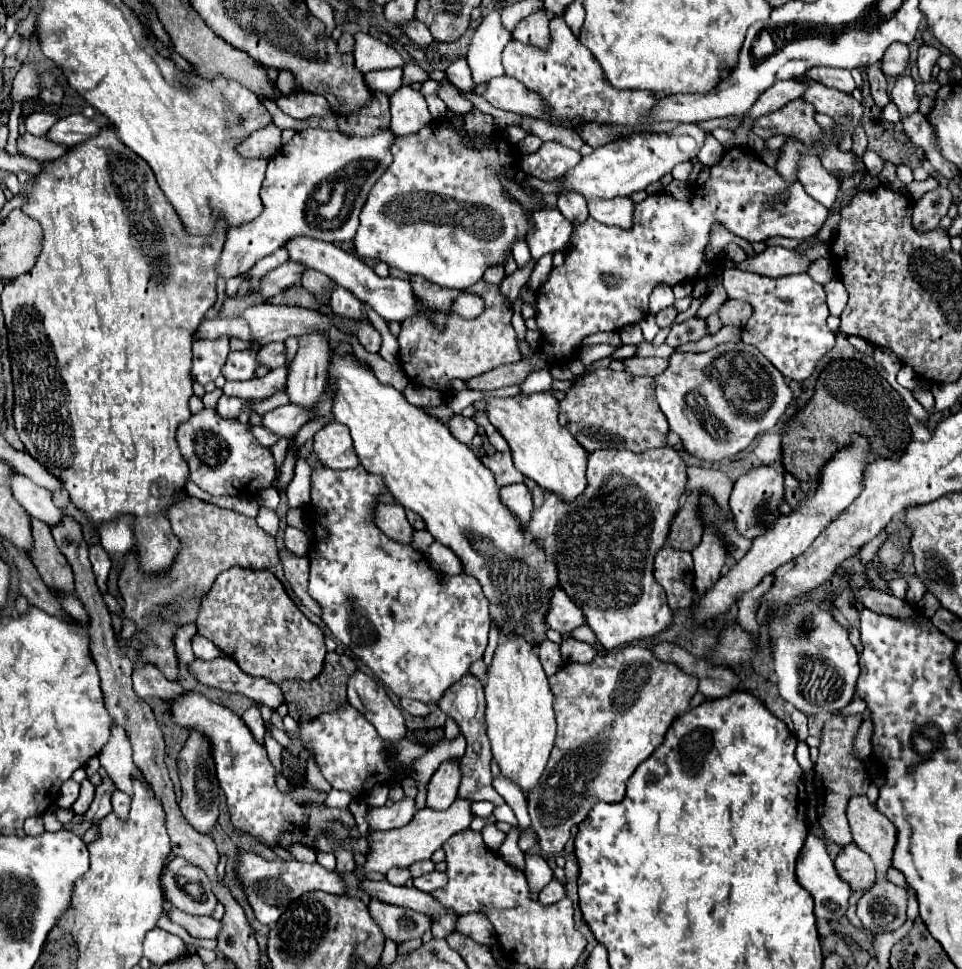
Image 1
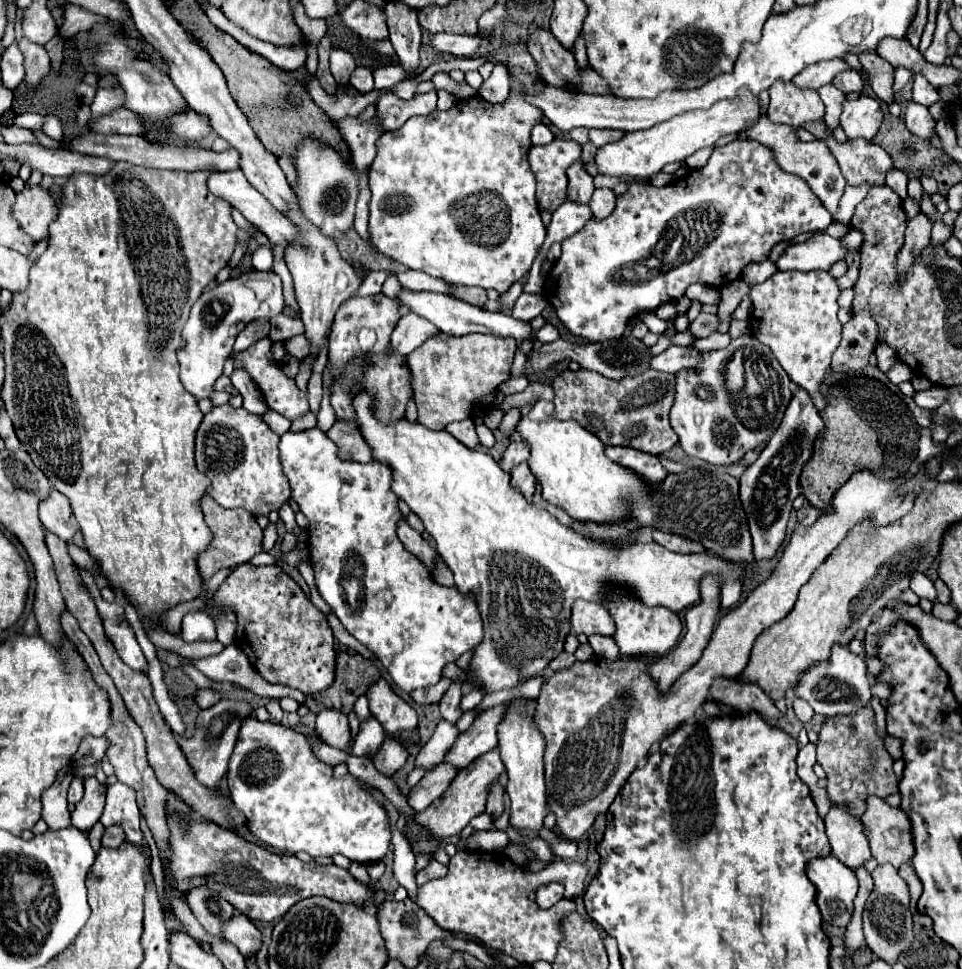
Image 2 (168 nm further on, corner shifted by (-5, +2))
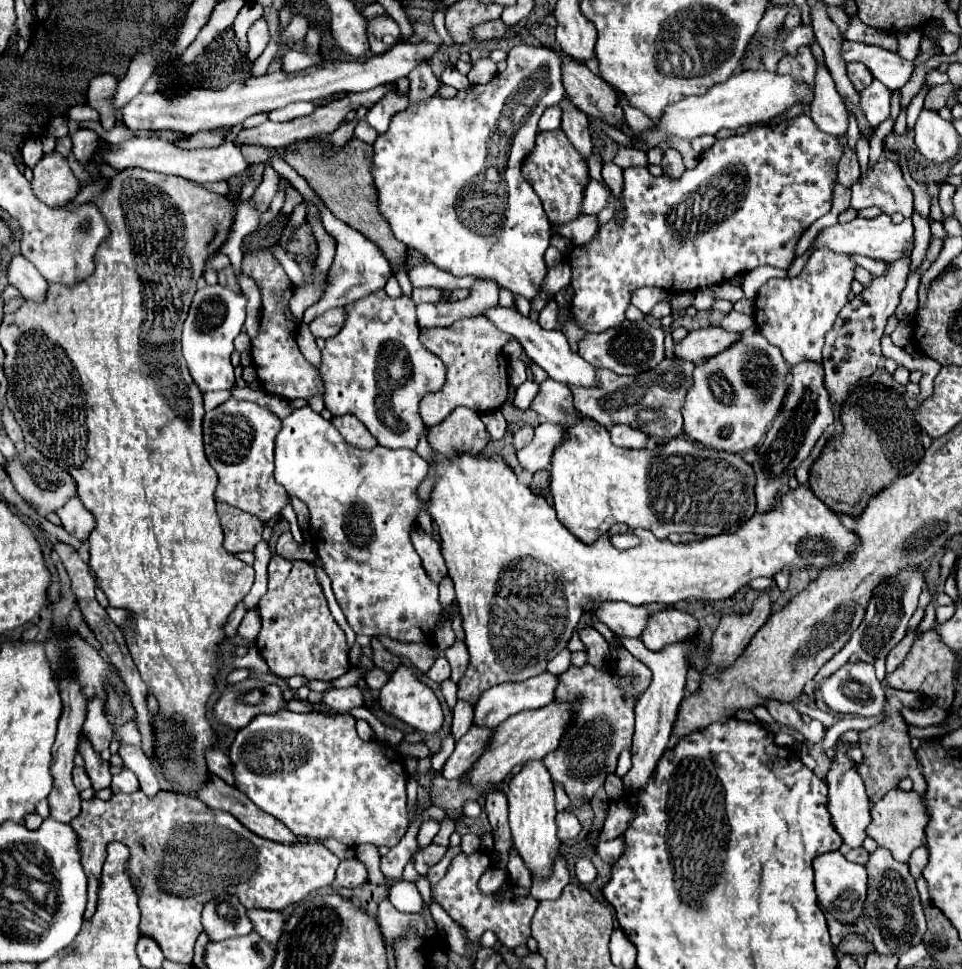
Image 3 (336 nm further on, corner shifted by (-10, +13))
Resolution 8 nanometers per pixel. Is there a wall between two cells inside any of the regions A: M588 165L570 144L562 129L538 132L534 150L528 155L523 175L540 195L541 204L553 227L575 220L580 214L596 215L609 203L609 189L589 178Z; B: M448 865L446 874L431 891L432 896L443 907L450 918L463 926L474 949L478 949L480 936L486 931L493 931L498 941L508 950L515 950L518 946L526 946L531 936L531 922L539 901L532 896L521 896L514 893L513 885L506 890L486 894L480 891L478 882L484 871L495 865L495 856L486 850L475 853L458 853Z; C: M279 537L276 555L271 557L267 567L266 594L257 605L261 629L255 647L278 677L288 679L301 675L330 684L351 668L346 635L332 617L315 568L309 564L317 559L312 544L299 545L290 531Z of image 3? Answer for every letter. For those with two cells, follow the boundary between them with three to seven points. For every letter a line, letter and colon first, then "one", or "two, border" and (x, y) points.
A: two, border (589, 178), (580, 194), (579, 211), (581, 213)
B: one
C: two, border (276, 554), (288, 559), (302, 559), (309, 562)

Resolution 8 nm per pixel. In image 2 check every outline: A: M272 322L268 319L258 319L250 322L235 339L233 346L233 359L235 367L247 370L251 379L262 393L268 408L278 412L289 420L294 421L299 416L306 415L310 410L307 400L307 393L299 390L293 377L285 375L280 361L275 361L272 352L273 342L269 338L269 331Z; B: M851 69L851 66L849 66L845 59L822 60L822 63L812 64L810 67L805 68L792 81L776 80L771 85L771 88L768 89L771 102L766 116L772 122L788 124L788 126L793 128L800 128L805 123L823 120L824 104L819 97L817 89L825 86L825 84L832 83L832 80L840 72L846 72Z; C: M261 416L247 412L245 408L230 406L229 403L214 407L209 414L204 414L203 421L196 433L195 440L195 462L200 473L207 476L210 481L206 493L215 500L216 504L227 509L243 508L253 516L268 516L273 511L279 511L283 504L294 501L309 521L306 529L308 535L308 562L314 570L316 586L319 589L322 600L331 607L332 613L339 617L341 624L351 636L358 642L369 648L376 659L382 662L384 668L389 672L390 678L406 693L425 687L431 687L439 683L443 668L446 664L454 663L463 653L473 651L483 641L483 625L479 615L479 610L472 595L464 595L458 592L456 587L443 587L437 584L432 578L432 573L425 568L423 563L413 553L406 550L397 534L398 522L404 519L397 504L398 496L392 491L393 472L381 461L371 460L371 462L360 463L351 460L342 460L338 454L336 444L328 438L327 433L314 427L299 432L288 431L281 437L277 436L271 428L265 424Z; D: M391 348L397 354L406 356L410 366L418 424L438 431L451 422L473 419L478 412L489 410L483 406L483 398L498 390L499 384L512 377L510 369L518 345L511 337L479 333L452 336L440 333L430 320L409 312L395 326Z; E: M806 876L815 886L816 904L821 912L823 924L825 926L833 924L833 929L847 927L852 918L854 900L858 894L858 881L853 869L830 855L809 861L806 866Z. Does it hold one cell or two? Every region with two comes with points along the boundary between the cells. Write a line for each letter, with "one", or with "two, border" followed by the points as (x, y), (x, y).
A: two, border (268, 335), (250, 345), (233, 355)
B: two, border (792, 80), (797, 86), (811, 88), (816, 91)
C: two, border (280, 437), (278, 445), (280, 468), (287, 480), (290, 489), (289, 498), (291, 500)
D: two, border (439, 333), (427, 338), (406, 357)
E: one

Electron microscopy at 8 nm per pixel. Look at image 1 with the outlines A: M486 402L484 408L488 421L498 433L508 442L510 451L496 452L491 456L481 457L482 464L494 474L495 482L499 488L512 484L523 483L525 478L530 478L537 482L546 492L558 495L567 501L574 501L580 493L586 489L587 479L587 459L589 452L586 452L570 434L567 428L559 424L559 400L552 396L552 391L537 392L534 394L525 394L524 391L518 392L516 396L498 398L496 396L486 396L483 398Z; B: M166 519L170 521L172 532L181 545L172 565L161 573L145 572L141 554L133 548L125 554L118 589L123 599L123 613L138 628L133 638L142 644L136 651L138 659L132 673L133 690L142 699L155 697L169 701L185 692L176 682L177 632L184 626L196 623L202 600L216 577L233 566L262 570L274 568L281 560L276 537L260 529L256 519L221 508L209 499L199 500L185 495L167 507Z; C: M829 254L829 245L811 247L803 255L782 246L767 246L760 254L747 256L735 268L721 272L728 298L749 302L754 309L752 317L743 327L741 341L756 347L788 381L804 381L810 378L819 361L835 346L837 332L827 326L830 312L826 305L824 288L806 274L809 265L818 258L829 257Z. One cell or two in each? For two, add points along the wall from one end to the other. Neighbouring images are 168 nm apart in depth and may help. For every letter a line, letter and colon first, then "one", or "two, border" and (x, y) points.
A: two, border (510, 450), (513, 464), (525, 477)
B: two, border (138, 659), (144, 664), (153, 665), (167, 679), (175, 681)
C: two, border (736, 267), (743, 271), (752, 271), (770, 277), (799, 272), (805, 273)

